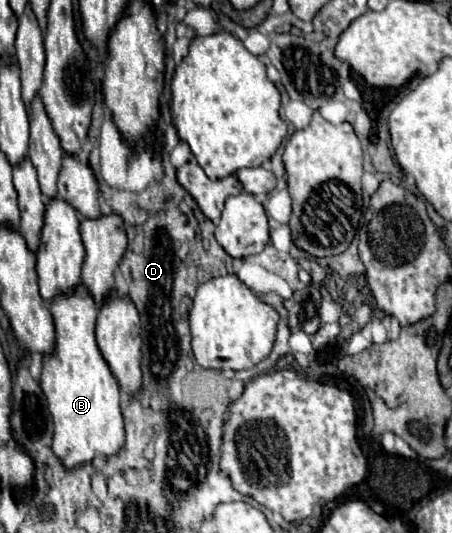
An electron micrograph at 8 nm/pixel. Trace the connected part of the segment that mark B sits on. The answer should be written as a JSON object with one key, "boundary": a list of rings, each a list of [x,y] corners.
{"boundary":[[[78,284],[68,296],[50,302],[50,314],[56,326],[56,352],[42,358],[40,386],[44,390],[48,410],[54,418],[52,452],[70,470],[92,464],[96,458],[110,458],[124,446],[124,424],[120,412],[120,388],[102,358],[94,324],[98,306]]]}

